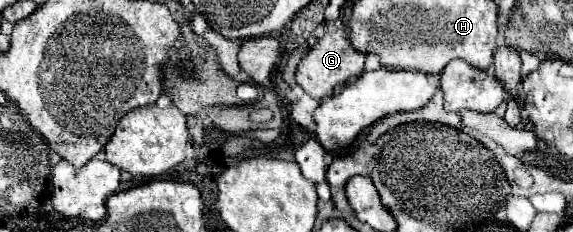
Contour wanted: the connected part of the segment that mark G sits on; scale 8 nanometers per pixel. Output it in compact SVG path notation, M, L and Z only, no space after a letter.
M340 19L328 21L324 37L318 39L318 43L300 61L298 71L296 71L296 83L314 99L324 99L334 93L336 85L348 83L354 77L358 77L364 71L364 59L366 59L366 53L356 51L352 47L348 39L348 29L344 27L344 23Z

